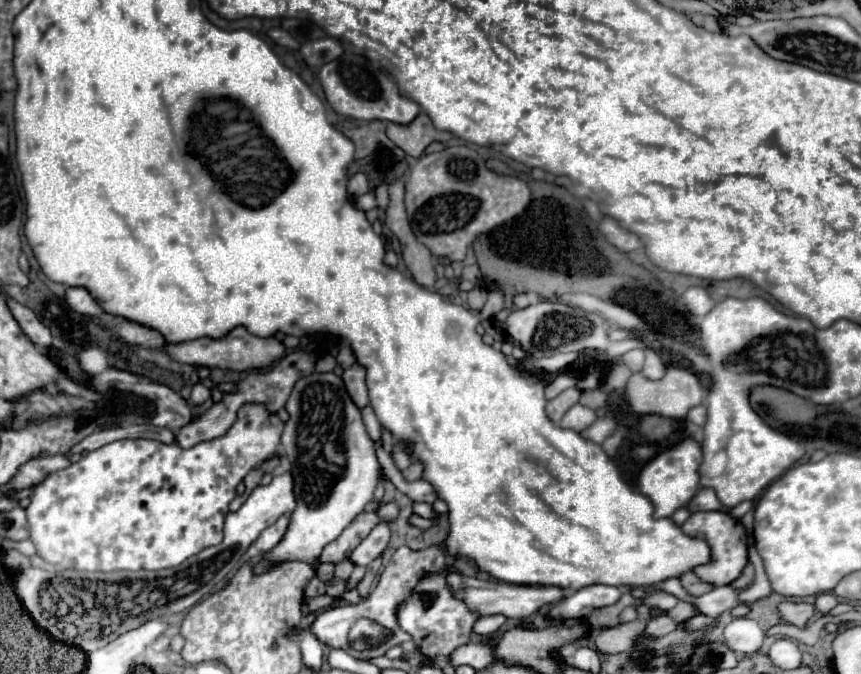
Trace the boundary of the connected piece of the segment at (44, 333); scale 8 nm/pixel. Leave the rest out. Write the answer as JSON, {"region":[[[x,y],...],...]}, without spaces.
{"region":[[[6,295],[6,303],[8,303],[8,307],[10,307],[14,319],[18,321],[22,333],[34,343],[34,347],[36,347],[38,351],[48,353],[48,347],[52,345],[52,335],[50,335],[48,327],[44,327],[44,325],[38,321],[38,317],[34,315],[32,309],[28,309],[26,305],[14,301],[14,299],[8,297],[8,295]]]}

